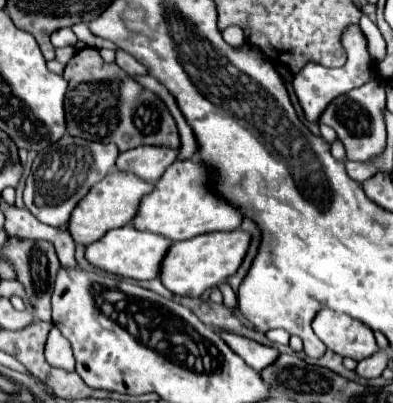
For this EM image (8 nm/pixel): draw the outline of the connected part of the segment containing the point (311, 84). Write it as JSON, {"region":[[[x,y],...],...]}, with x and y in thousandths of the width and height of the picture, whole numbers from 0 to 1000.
{"region":[[[908,62],[888,67],[873,87],[873,117],[883,127],[883,156],[863,171],[827,171],[817,161],[802,161],[802,156],[781,156],[771,166],[771,176],[746,196],[746,221],[751,221],[751,236],[761,246],[761,261],[771,266],[771,280],[781,290],[781,300],[791,305],[807,305],[817,280],[832,270],[832,261],[863,241],[863,236],[878,236],[888,231],[893,221],[903,216],[919,216],[929,211],[929,196],[944,196],[949,191],[949,151],[934,132],[934,102],[919,82],[919,72]]]}

